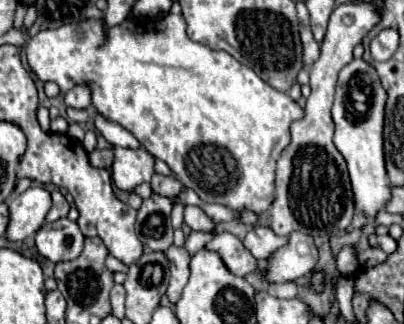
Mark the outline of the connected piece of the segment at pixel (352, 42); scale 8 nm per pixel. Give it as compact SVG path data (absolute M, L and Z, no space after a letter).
M380 1L360 5L344 3L338 5L330 15L320 59L308 69L312 93L306 99L306 115L304 119L292 123L292 143L282 151L276 167L276 199L270 207L270 227L276 235L288 237L288 233L300 231L314 239L322 239L344 231L352 223L356 205L352 201L352 185L348 181L344 157L332 143L334 125L330 109L338 71L352 61L352 49L380 21L380 15L374 11L378 3Z

